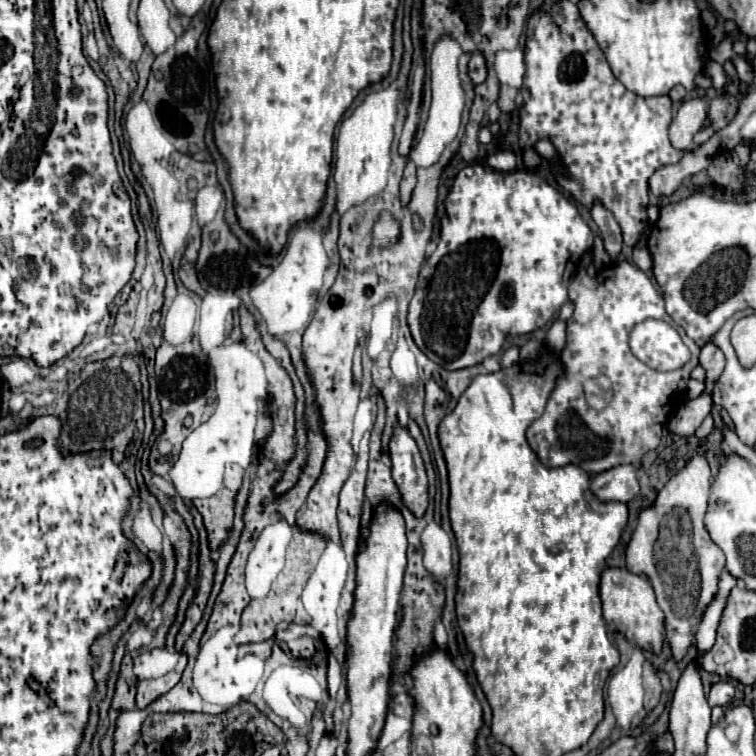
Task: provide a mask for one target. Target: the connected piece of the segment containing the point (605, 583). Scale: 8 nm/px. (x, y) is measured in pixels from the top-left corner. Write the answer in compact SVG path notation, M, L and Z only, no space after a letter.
M605 568L603 578L599 582L599 596L603 604L603 618L607 622L611 620L617 626L617 630L623 632L627 640L631 640L639 648L653 654L661 652L661 646L663 646L661 632L665 628L665 616L657 606L651 584L643 576L631 574L621 568Z

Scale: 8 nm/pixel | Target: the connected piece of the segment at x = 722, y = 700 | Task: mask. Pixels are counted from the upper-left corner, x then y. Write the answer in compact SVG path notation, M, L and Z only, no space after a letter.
M715 682L711 686L711 690L709 690L709 696L707 696L709 706L725 706L725 704L729 704L731 698L733 698L733 692L735 690L733 690L733 686L729 682Z

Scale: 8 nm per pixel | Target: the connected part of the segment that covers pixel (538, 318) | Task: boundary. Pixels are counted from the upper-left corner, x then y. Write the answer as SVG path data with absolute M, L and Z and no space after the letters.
M471 164L463 170L459 170L459 174L453 180L451 192L445 198L445 218L441 218L441 232L439 232L439 244L437 250L433 252L433 256L425 262L421 274L419 274L419 282L415 288L415 296L409 304L409 314L407 314L407 322L409 322L409 330L411 336L415 340L415 344L419 346L419 350L433 360L435 364L443 366L445 370L461 370L461 368L469 368L475 364L481 364L485 358L495 356L505 338L509 336L523 336L529 334L533 330L543 328L559 310L561 306L567 302L567 286L569 280L573 276L573 272L577 270L577 264L581 260L581 256L591 250L593 246L593 234L589 230L589 226L583 222L577 204L573 200L569 200L557 186L547 184L541 176L537 174L529 174L525 170L515 170L515 172L497 172L497 170L487 170L481 164Z

